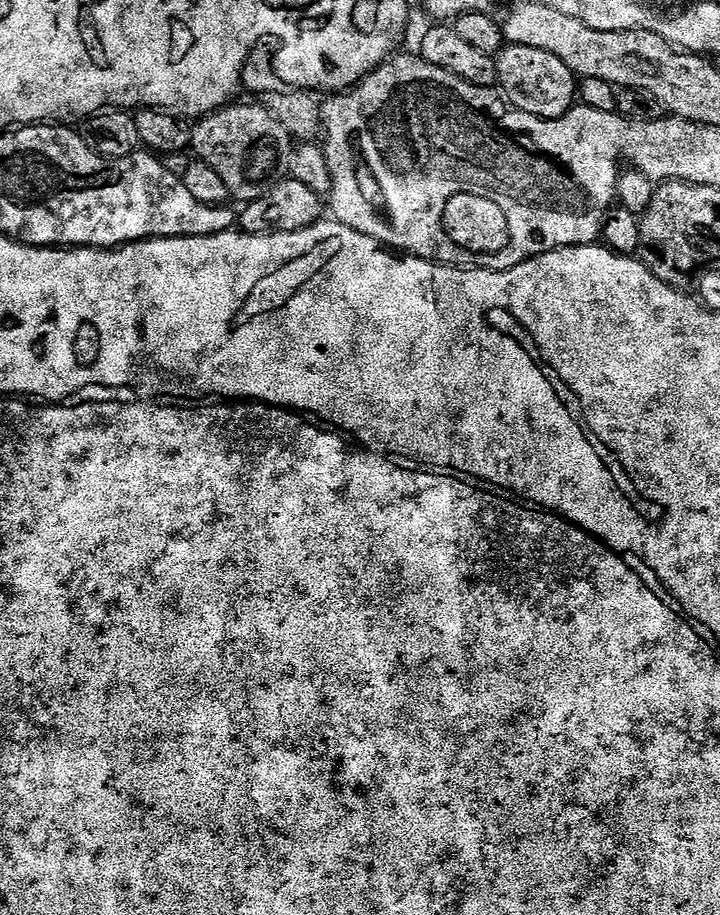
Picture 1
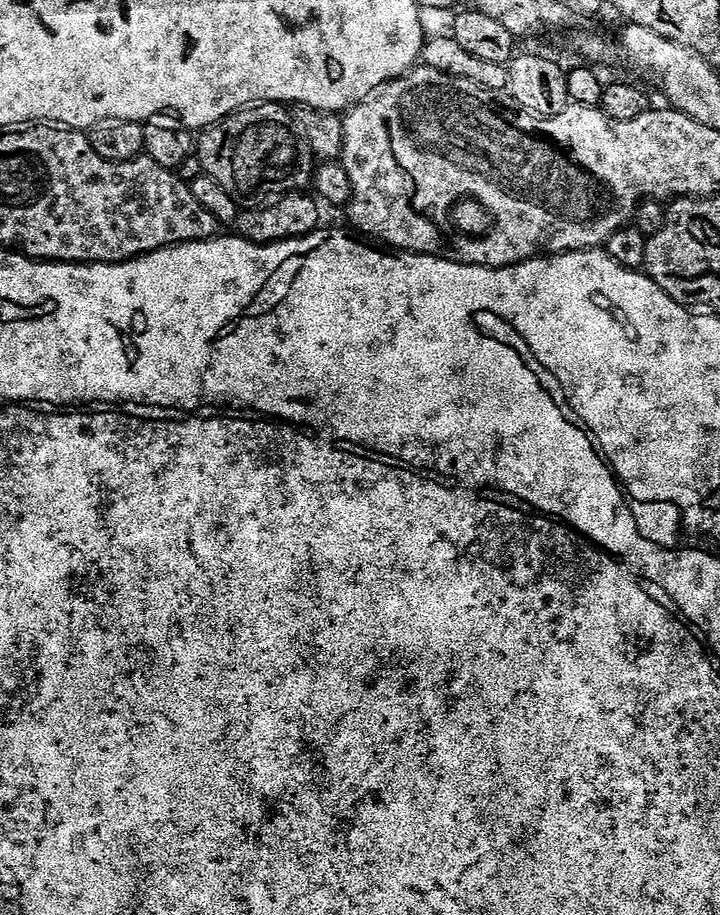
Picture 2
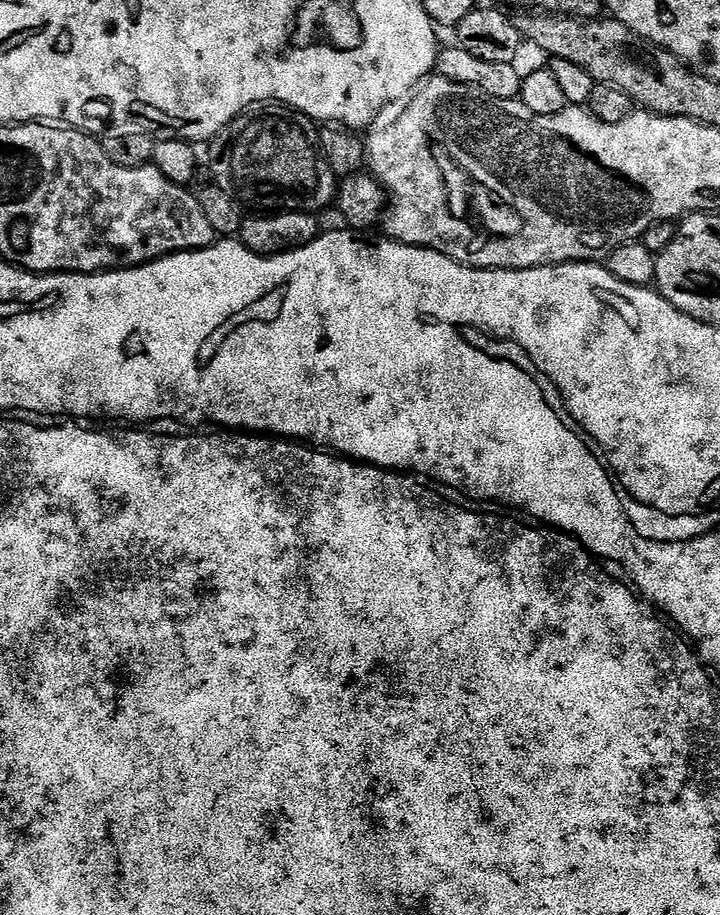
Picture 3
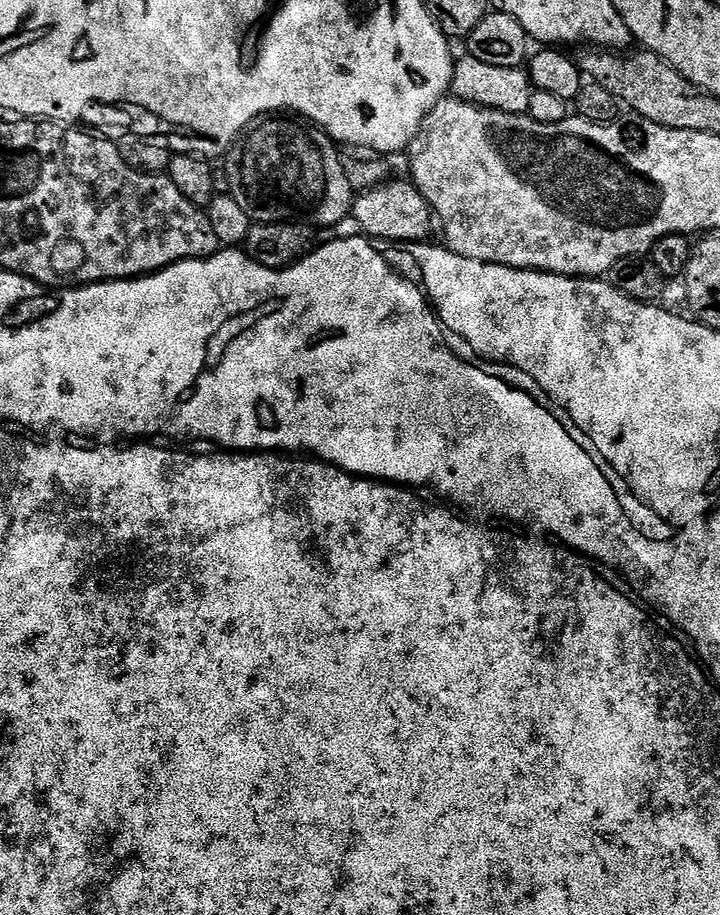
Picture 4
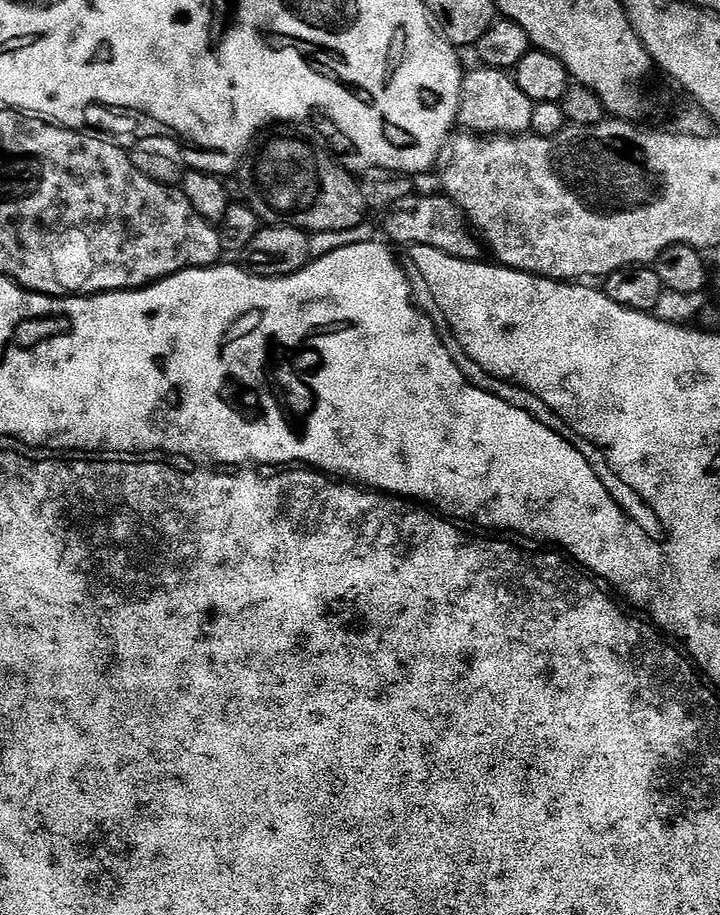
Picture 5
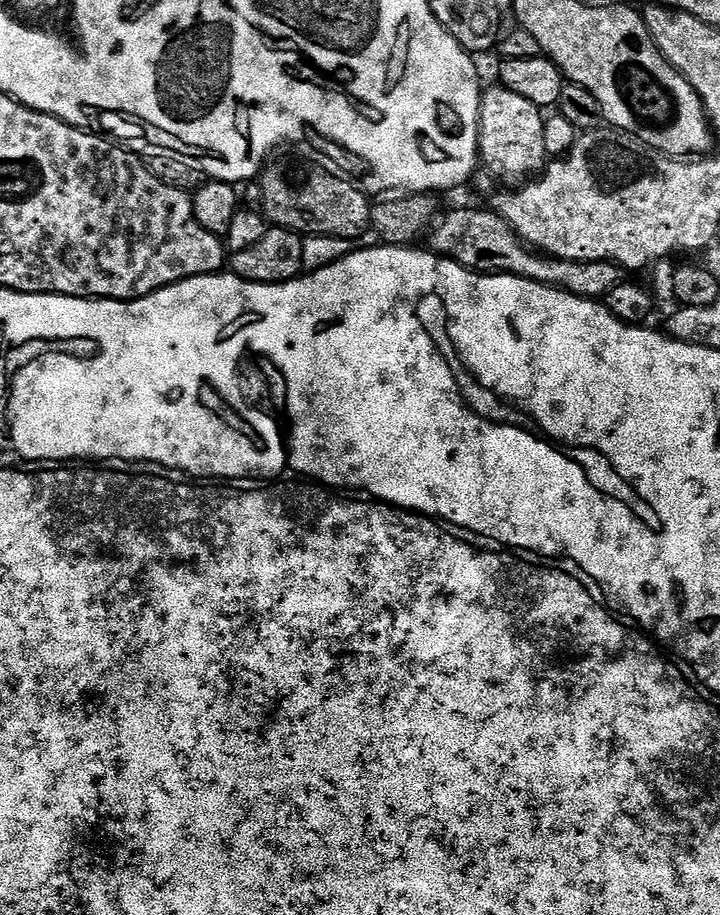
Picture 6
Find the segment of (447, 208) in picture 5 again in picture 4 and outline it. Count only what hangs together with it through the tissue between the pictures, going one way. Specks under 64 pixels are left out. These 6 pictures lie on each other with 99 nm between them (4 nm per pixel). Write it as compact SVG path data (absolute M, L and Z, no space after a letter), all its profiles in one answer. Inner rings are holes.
M389 179L376 188L361 191L352 202L352 216L358 220L363 235L373 240L392 240L395 244L424 242L434 232L432 208L426 198L407 179Z

